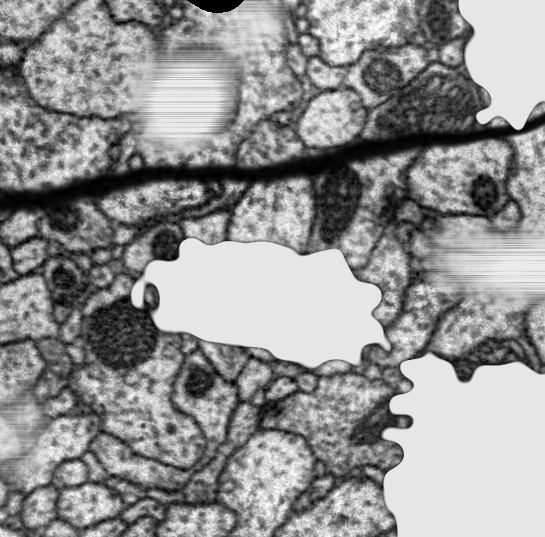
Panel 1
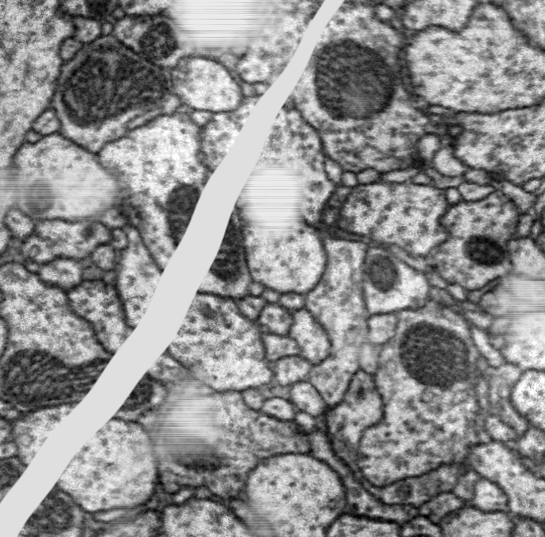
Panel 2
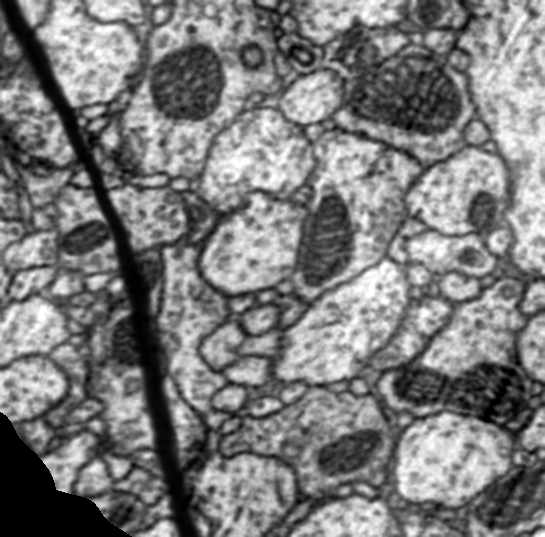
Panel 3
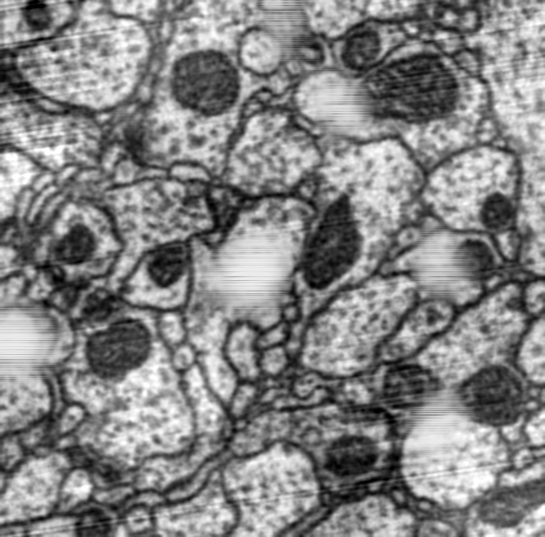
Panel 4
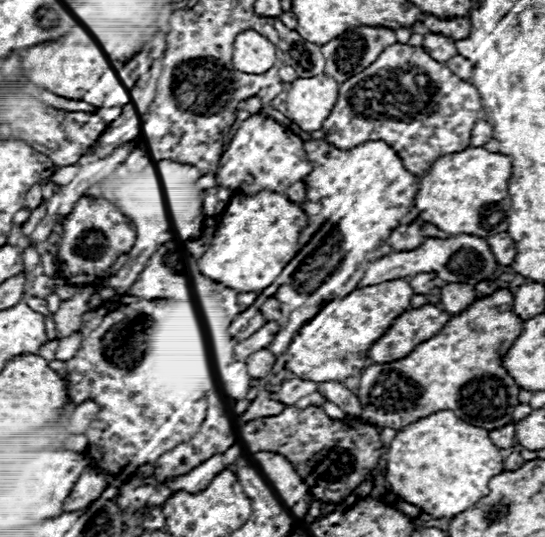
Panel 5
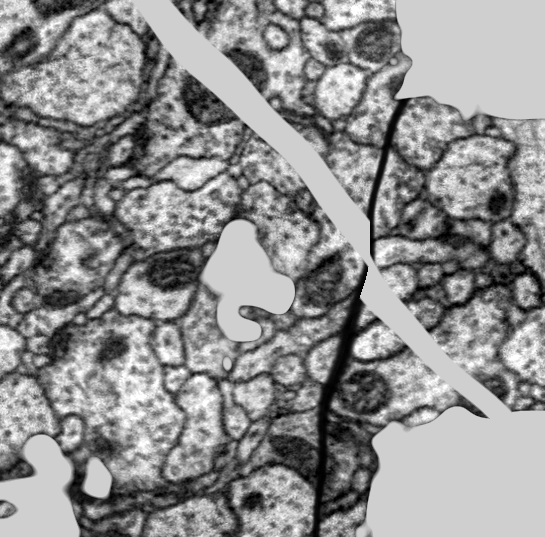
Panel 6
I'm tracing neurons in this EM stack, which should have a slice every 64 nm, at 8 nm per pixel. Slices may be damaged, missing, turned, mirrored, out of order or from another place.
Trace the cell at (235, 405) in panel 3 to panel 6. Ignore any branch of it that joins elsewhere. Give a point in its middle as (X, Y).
(236, 420)

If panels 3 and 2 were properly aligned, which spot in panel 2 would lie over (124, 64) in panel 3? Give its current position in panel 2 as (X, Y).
(424, 71)

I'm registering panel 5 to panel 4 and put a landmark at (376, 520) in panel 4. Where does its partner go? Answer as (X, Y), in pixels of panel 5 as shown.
(365, 525)

